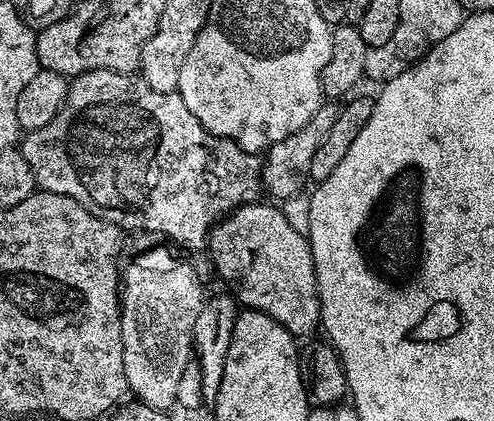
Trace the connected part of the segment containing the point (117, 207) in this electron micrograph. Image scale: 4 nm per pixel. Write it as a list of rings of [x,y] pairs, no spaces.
[[[89,71],[83,75],[73,76],[66,88],[66,100],[60,113],[56,117],[52,117],[52,121],[48,121],[48,125],[44,125],[44,129],[25,132],[20,143],[20,150],[24,161],[28,161],[28,169],[32,169],[35,184],[41,190],[72,197],[80,205],[84,205],[84,209],[88,209],[88,213],[109,223],[115,223],[126,231],[139,231],[140,229],[157,231],[159,236],[166,238],[167,235],[172,242],[179,243],[182,247],[205,248],[210,237],[211,227],[218,220],[229,215],[231,211],[241,207],[242,204],[255,202],[263,190],[262,159],[255,152],[245,151],[231,139],[221,139],[219,135],[205,131],[200,125],[200,121],[196,121],[194,114],[184,105],[184,101],[177,93],[156,93],[156,89],[149,87],[137,74],[125,71]]]

